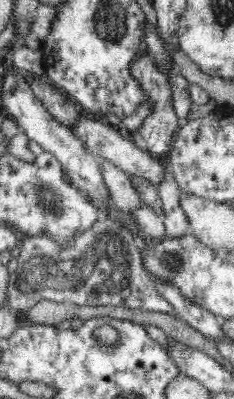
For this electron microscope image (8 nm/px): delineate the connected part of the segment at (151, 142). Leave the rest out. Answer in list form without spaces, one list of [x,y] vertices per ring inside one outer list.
[[[148,57],[140,58],[134,64],[130,64],[130,71],[140,83],[140,87],[146,91],[146,95],[148,95],[146,101],[153,101],[153,107],[151,113],[142,122],[142,125],[128,137],[138,148],[148,151],[150,154],[160,154],[162,156],[162,154],[168,152],[168,148],[171,148],[172,140],[174,140],[175,134],[179,130],[177,121],[179,118],[176,117],[172,106],[172,91],[170,91],[168,77],[158,69],[155,60]]]

